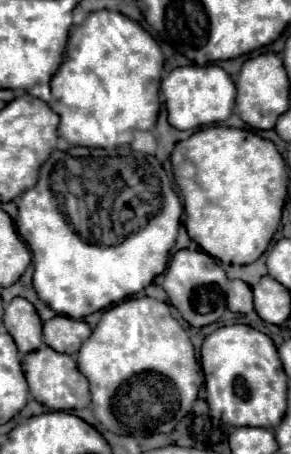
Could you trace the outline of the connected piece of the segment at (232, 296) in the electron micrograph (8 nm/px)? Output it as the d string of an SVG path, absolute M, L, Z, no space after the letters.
M233 280L231 288L227 292L227 308L231 312L253 312L253 296L251 296L251 288L243 282L243 280Z

